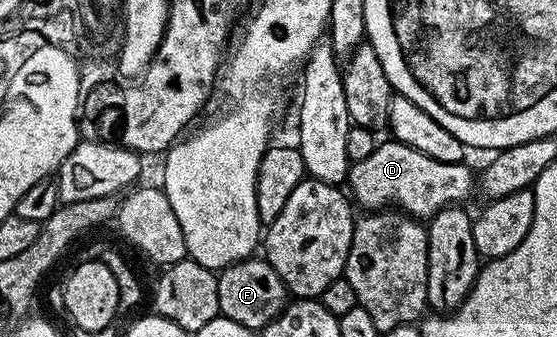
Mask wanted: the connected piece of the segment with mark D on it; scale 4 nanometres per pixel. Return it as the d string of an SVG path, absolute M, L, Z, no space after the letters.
M392 138L384 143L381 141L367 160L353 163L348 171L347 183L355 203L366 206L365 209L378 210L396 200L399 209L411 217L426 220L445 206L463 203L475 191L476 176L466 165L463 161L434 160Z

